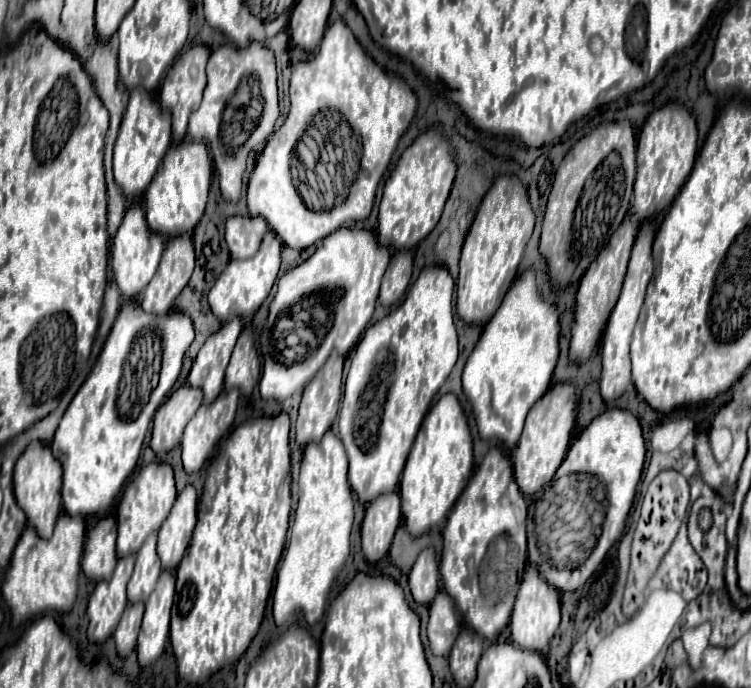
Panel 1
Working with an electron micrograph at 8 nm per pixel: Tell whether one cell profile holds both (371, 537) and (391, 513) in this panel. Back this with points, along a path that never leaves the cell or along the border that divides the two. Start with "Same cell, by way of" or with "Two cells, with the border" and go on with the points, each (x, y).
Same cell, by way of (385, 525)

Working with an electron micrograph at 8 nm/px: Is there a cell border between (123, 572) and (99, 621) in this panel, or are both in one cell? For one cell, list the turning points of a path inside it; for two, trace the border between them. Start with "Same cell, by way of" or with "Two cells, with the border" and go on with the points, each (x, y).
Same cell, by way of (114, 615)

